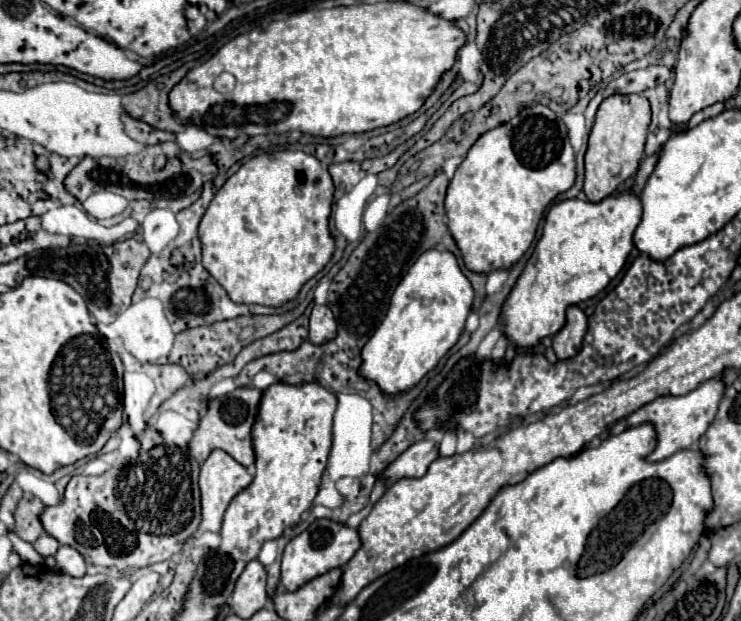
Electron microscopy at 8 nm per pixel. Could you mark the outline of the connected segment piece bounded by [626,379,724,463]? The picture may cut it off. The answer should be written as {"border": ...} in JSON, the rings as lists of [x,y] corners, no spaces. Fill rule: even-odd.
{"border":[[[710,379],[710,381],[702,383],[700,387],[696,387],[694,391],[690,391],[688,395],[658,397],[652,403],[634,411],[626,419],[626,427],[638,427],[638,425],[644,425],[644,423],[652,423],[654,429],[656,429],[658,439],[656,439],[656,449],[648,455],[648,461],[650,463],[664,461],[670,455],[674,455],[676,451],[690,449],[692,445],[696,445],[696,441],[706,433],[706,429],[714,421],[714,415],[718,411],[718,403],[722,399],[722,393],[724,393],[724,383],[720,379]]]}

